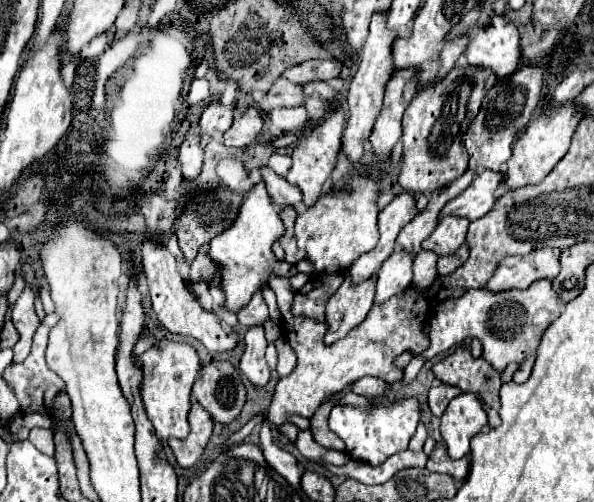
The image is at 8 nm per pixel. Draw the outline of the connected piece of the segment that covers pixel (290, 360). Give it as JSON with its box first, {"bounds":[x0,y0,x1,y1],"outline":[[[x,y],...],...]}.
{"bounds":[276,337,296,377],"outline":[[[280,337],[276,341],[276,349],[278,349],[278,365],[276,365],[276,371],[280,373],[280,377],[286,377],[296,367],[296,353],[292,351],[290,343],[284,337]]]}

